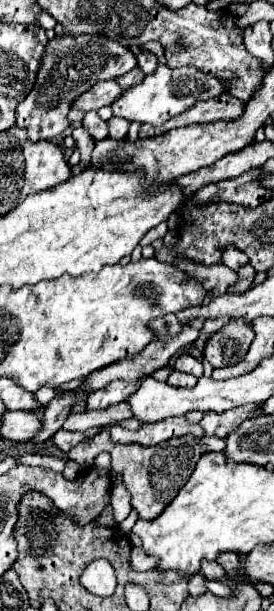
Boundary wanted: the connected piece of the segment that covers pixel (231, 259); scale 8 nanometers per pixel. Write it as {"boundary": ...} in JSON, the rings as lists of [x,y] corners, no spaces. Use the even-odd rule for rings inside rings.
{"boundary":[[[235,245],[225,247],[225,251],[223,251],[221,259],[223,259],[223,263],[225,263],[227,267],[231,267],[233,271],[237,271],[241,265],[245,265],[245,263],[247,263],[247,255],[245,255],[241,249],[237,249]]]}

